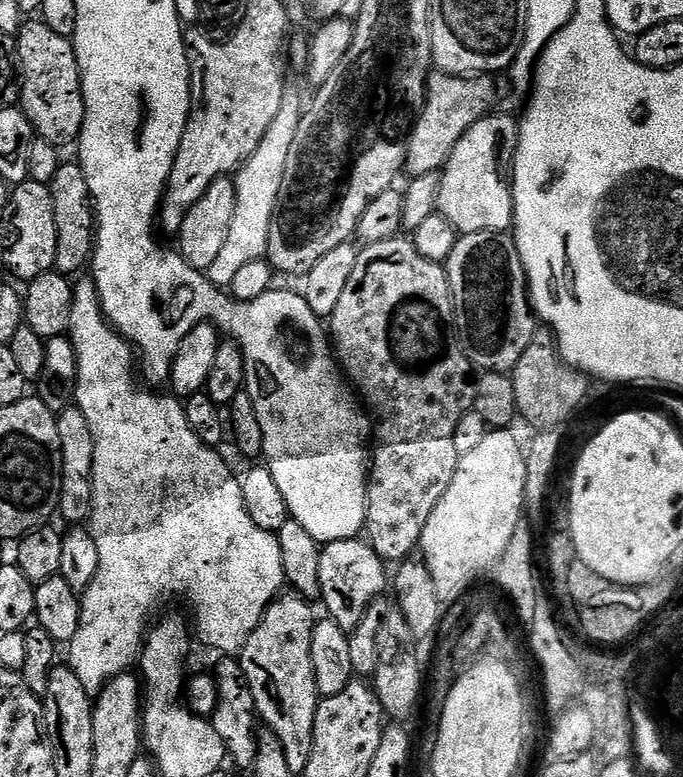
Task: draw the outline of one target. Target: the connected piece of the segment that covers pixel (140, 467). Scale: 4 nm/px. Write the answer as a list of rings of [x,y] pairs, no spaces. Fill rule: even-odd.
[[[92,278],[79,280],[75,281],[72,289],[74,306],[70,314],[68,332],[78,358],[74,404],[75,407],[82,410],[82,414],[86,414],[86,422],[90,422],[90,430],[94,438],[94,474],[92,475],[94,498],[92,499],[90,531],[98,546],[98,574],[94,574],[90,586],[83,589],[80,596],[80,625],[78,626],[78,634],[74,634],[74,638],[67,645],[68,660],[66,660],[66,664],[67,667],[74,670],[74,674],[78,674],[78,680],[82,682],[82,686],[88,695],[95,698],[100,695],[101,690],[104,689],[109,680],[129,671],[139,661],[140,653],[144,651],[144,642],[150,621],[157,615],[156,607],[166,603],[171,596],[188,596],[193,610],[196,611],[196,620],[194,616],[195,627],[196,624],[200,627],[200,636],[210,647],[224,652],[220,654],[238,654],[246,646],[250,634],[258,626],[265,610],[270,607],[273,600],[281,595],[286,581],[284,579],[284,567],[282,566],[282,550],[278,546],[278,538],[275,532],[259,530],[223,532],[220,529],[220,504],[226,503],[228,496],[239,497],[240,480],[238,476],[232,473],[231,466],[219,456],[221,453],[217,449],[210,447],[209,444],[203,444],[198,438],[198,434],[194,434],[184,404],[175,395],[159,396],[156,392],[136,392],[136,368],[132,365],[132,356],[134,360],[133,345],[129,344],[112,327],[108,317],[104,315],[100,307],[100,295],[96,292],[95,280]]]

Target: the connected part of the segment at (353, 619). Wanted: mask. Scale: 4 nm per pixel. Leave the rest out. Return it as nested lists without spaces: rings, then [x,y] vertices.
[[[360,538],[350,540],[339,540],[323,545],[320,549],[320,561],[318,562],[318,574],[320,575],[320,600],[328,607],[327,615],[338,626],[345,630],[355,630],[362,622],[371,604],[377,603],[384,592],[384,587],[389,587],[390,572],[387,572],[386,561],[372,548],[371,543]]]

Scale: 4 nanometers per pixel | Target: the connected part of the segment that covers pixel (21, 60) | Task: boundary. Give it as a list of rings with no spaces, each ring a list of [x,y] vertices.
[[[40,18],[29,20],[32,20],[29,24],[28,21],[21,23],[16,42],[18,64],[22,69],[19,107],[24,109],[26,118],[36,130],[37,137],[49,140],[54,145],[64,146],[67,140],[75,141],[79,137],[84,125],[84,95],[76,48],[72,45],[71,39],[54,33]]]

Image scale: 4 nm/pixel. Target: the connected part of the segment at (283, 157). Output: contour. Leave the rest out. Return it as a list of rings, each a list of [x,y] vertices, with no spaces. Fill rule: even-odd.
[[[292,86],[285,87],[282,106],[278,106],[278,114],[274,122],[270,122],[270,130],[258,142],[258,150],[250,154],[246,163],[241,164],[235,173],[236,182],[236,205],[234,206],[234,222],[230,222],[230,238],[226,238],[226,246],[218,254],[218,259],[206,270],[208,280],[217,288],[227,289],[234,282],[234,274],[246,266],[246,262],[265,259],[268,255],[268,239],[270,238],[270,226],[276,213],[276,203],[282,190],[282,178],[286,174],[286,161],[290,159],[290,146],[294,146],[294,134],[298,134],[298,122],[302,122],[305,105],[300,104],[300,96],[292,89]]]

